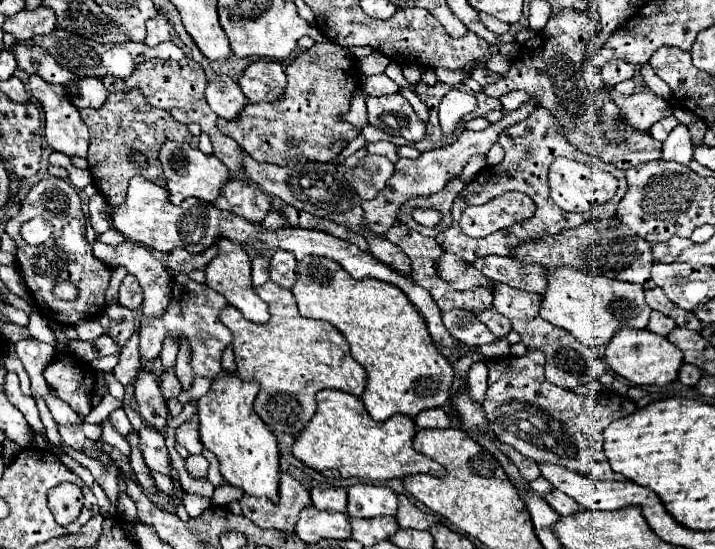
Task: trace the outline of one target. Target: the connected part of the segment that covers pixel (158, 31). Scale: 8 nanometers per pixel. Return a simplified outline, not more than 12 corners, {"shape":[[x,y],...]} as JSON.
{"shape":[[158,11],[146,21],[146,45],[172,41],[186,47],[168,17]]}

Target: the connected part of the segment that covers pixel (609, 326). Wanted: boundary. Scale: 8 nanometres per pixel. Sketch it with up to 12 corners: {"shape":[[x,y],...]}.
{"shape":[[548,271],[540,315],[588,347],[644,329],[640,285]]}

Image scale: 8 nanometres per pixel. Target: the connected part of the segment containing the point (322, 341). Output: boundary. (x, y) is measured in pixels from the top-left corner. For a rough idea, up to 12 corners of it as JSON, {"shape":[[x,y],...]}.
{"shape":[[268,281],[270,321],[226,305],[236,371],[260,381],[254,411],[298,437],[316,393],[368,385],[346,337],[298,313]]}

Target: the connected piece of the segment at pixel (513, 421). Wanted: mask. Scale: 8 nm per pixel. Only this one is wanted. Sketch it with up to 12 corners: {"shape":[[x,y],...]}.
{"shape":[[544,355],[490,359],[484,411],[524,457],[614,473],[602,431],[636,405],[564,391]]}

